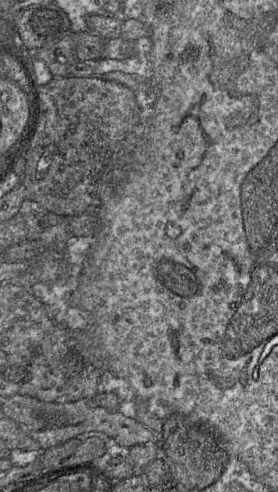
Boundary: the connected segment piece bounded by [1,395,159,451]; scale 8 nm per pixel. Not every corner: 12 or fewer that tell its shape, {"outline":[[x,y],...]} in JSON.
{"outline":[[90,399],[1,404],[41,451],[101,433],[131,448],[155,435]]}

